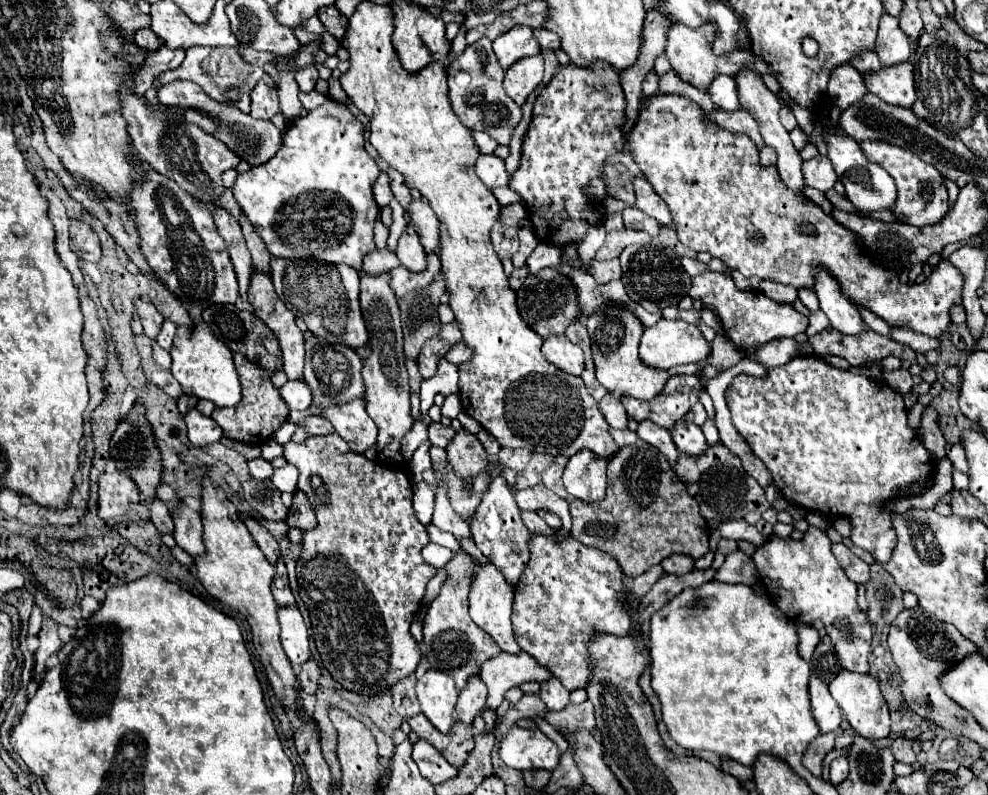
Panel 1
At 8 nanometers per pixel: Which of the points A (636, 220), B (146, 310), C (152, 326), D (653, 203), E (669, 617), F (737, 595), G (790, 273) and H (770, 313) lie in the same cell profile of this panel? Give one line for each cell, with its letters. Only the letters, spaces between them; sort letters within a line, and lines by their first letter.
A
B C
D
E F
G
H

